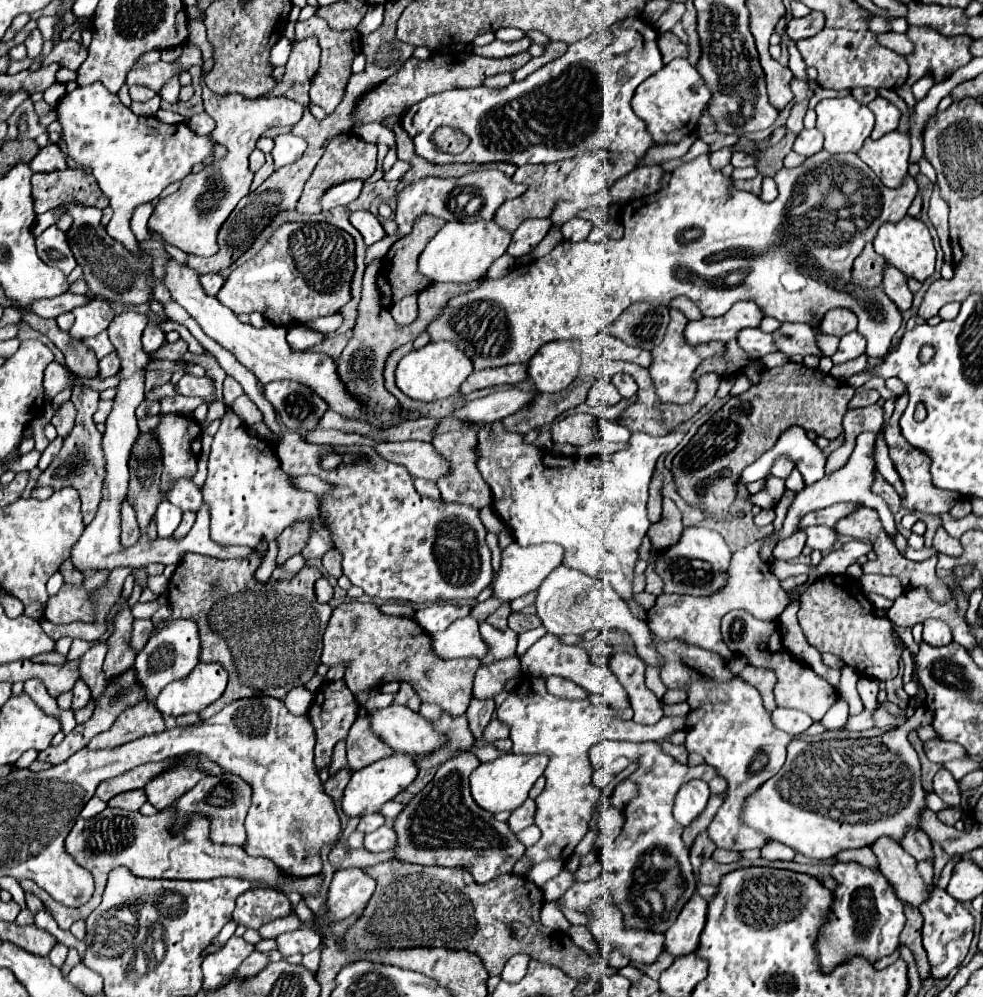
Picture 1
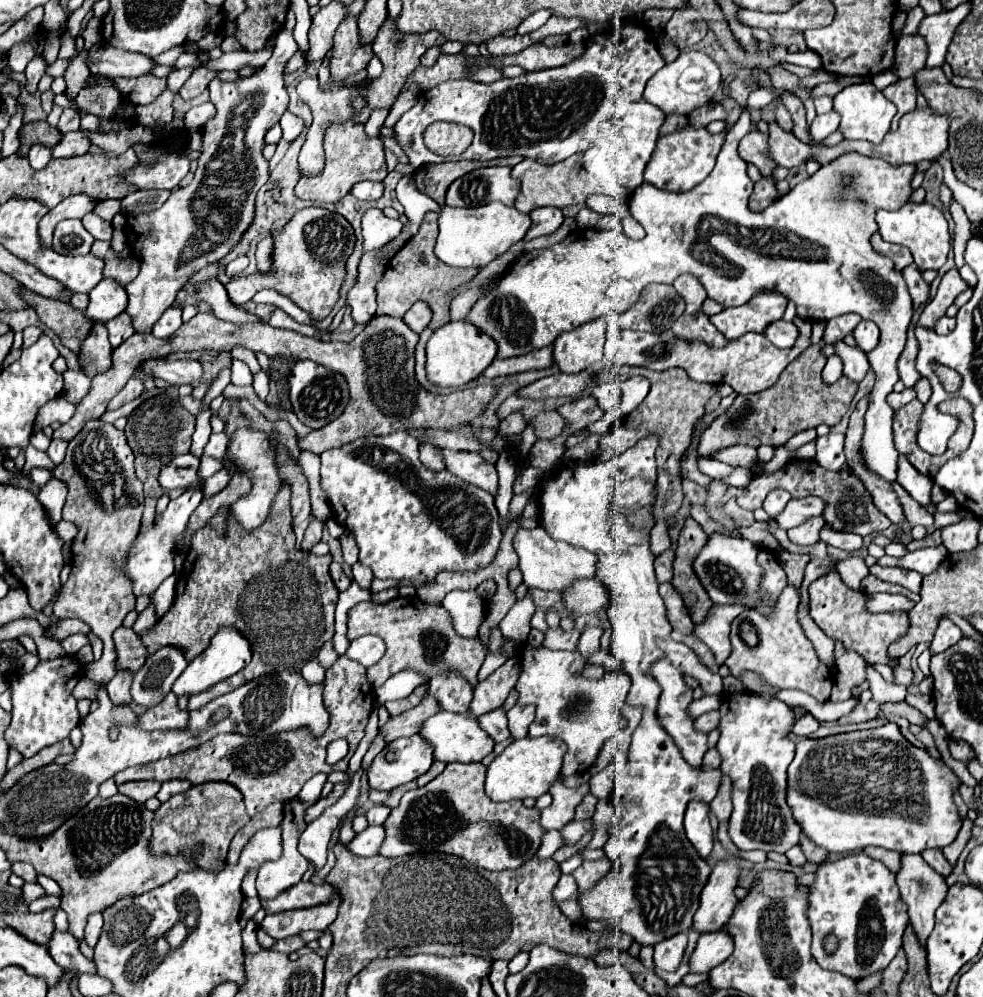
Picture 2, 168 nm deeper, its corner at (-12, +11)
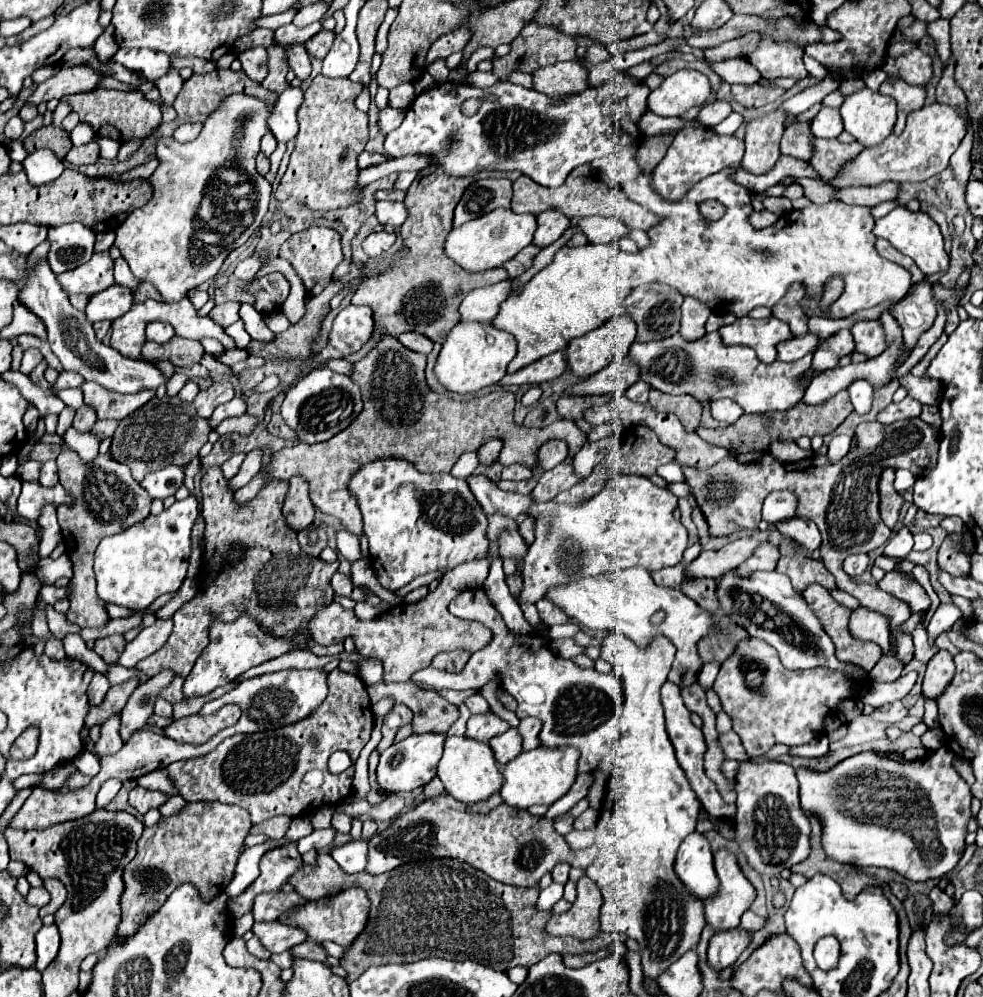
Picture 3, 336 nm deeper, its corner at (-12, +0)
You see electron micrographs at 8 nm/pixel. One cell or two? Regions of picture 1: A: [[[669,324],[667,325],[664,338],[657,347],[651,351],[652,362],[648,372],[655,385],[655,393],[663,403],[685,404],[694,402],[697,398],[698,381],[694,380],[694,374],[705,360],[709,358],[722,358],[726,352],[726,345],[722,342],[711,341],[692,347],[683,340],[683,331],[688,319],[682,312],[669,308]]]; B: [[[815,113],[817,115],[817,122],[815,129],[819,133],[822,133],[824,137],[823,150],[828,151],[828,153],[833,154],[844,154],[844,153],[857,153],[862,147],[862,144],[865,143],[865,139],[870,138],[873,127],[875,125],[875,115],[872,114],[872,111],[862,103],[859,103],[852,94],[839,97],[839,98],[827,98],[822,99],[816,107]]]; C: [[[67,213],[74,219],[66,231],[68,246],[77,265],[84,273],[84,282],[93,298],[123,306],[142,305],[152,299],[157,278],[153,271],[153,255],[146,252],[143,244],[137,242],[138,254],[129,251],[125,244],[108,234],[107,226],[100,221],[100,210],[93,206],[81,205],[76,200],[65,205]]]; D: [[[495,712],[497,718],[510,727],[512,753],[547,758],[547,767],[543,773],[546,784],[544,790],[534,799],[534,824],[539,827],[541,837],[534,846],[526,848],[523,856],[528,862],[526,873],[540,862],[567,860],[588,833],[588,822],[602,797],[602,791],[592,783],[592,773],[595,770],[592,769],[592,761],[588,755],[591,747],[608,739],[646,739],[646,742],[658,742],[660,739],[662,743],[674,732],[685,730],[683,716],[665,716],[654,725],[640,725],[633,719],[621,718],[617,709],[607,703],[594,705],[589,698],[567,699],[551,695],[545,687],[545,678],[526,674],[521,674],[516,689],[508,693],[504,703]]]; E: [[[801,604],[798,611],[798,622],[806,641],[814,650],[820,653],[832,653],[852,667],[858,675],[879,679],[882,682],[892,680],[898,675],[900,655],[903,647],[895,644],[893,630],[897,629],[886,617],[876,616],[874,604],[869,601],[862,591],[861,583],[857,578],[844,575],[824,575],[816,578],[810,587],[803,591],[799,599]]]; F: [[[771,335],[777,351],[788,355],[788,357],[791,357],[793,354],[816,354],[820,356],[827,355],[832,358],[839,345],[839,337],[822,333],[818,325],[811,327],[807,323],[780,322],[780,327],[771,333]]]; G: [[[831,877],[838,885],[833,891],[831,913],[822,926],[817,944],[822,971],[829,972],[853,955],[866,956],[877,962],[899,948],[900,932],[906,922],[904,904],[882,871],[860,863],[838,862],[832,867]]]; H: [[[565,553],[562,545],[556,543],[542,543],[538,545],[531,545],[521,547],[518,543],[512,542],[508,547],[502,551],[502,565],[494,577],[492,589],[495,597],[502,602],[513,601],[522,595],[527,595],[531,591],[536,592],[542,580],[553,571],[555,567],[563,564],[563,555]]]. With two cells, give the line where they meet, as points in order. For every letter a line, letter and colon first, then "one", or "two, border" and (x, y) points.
A: one
B: one
C: one
D: one
E: one
F: two, border (813, 327), (814, 340), (820, 354)
G: one
H: one

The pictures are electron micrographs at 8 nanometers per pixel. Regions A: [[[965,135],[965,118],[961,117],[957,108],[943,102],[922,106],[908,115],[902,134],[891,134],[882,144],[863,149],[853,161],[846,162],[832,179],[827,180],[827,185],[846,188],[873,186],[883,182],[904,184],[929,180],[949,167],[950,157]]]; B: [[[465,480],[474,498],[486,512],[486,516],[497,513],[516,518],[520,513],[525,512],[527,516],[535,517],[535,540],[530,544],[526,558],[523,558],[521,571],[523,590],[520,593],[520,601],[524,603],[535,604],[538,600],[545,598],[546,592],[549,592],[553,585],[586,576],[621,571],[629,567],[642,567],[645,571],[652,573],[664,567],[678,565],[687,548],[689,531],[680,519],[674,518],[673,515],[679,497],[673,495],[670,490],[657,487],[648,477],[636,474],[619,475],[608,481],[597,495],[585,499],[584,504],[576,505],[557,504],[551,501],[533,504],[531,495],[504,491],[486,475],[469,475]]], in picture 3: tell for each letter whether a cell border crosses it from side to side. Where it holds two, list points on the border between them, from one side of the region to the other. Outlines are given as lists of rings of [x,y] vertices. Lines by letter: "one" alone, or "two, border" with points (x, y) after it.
A: one
B: one

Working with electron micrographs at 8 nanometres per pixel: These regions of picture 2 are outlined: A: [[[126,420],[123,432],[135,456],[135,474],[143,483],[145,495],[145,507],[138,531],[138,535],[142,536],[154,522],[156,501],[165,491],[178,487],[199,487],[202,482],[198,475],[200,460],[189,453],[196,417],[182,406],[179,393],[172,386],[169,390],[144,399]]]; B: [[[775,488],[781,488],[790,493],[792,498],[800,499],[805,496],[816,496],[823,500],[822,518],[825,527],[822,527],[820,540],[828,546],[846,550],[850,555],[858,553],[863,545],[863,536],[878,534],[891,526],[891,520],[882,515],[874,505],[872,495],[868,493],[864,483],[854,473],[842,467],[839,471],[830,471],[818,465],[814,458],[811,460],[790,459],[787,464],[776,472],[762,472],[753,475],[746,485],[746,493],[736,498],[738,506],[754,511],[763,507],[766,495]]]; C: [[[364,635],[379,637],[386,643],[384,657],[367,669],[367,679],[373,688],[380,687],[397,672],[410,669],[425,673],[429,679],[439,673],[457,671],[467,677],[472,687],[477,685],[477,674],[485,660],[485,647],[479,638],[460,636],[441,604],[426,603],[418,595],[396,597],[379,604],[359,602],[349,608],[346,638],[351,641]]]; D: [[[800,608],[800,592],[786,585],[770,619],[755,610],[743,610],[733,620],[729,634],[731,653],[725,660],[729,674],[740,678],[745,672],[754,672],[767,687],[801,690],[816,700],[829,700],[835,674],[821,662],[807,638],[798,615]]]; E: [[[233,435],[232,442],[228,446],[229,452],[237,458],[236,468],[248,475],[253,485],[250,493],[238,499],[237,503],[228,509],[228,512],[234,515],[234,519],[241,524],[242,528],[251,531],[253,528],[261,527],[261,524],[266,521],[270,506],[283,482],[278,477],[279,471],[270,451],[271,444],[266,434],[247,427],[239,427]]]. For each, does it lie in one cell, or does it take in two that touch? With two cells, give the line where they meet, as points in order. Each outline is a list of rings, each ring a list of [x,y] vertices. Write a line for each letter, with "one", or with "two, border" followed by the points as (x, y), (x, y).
A: two, border (188, 453), (182, 452), (174, 455), (158, 469), (157, 482), (164, 491)
B: two, border (826, 526), (837, 531), (857, 533), (861, 537)
C: one
D: one
E: one

